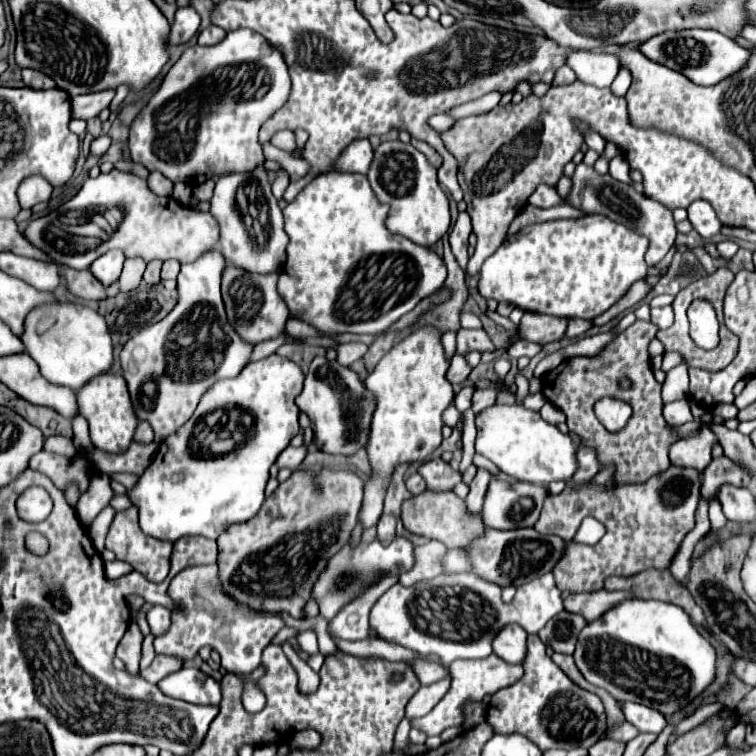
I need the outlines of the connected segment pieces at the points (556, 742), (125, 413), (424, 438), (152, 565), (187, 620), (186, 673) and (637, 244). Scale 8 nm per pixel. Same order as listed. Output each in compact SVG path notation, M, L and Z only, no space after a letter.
M537 635L527 637L527 655L523 659L523 677L499 689L487 707L487 723L495 733L521 733L529 737L541 751L545 749L575 749L597 743L605 731L605 707L601 699L577 687L545 653Z
M111 371L95 375L93 379L89 379L89 383L83 389L77 391L77 403L79 403L79 413L89 423L91 443L107 453L123 453L127 445L133 441L133 433L139 423L131 407L125 379Z
M425 327L397 343L365 379L367 389L375 393L377 409L373 413L367 445L371 475L365 483L365 497L359 513L363 529L375 527L379 523L393 469L399 463L423 461L441 445L441 413L453 399L451 383L445 377L447 369L449 361L443 355L439 331Z
M129 507L127 511L121 511L115 515L109 533L107 533L107 549L117 555L119 561L127 561L135 571L147 575L151 581L163 581L169 573L169 557L173 543L171 541L159 541L149 537L141 531L139 519L137 519L137 507Z
M203 565L203 567L187 567L183 569L179 575L173 577L171 585L169 585L169 595L171 599L183 607L183 611L175 611L173 619L171 619L171 629L167 631L167 635L155 637L155 651L159 655L169 655L169 657L177 657L183 661L195 659L195 655L199 653L201 647L211 645L215 651L221 653L221 665L235 675L251 675L259 665L261 665L261 653L263 649L271 643L273 635L285 627L285 623L275 617L273 613L265 613L265 611L253 611L247 605L223 595L223 589L219 587L219 579L217 579L217 565Z
M181 667L179 671L163 677L157 687L173 699L195 705L219 705L221 701L221 685L195 667Z
M583 215L579 219L555 219L539 225L529 225L523 231L507 237L503 245L485 259L479 273L479 293L485 299L493 297L495 301L509 301L523 311L557 315L565 319L593 319L605 313L615 301L619 301L631 283L647 275L645 251L647 239L627 231L627 227L603 215Z

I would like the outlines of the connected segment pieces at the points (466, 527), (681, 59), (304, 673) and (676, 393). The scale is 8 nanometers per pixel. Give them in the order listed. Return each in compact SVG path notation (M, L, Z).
M425 489L423 493L403 501L403 505L401 505L401 521L403 521L403 527L409 533L441 541L447 547L467 545L471 539L475 539L475 535L485 531L479 515L469 515L465 511L463 499L459 499L453 491L431 491L431 489Z
M687 29L687 31L665 31L659 33L643 43L637 45L637 49L651 61L661 63L673 71L683 73L687 79L691 79L697 85L715 85L719 79L725 79L727 75L733 75L739 71L747 59L749 51L735 43L733 39L725 37L719 31L713 29Z
M283 643L283 653L287 655L289 663L293 665L293 669L297 671L297 677L299 677L299 691L301 693L315 693L317 687L319 687L319 675L303 661L299 659L299 655L293 651L293 647L289 643Z
M677 365L667 373L667 379L661 389L663 403L673 403L679 399L687 397L687 387L689 387L689 377L687 377L687 365Z

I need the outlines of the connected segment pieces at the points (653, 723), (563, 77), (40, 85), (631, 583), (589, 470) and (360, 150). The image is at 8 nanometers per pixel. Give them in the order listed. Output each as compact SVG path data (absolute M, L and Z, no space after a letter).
M623 703L621 711L623 711L625 719L631 725L635 725L639 731L649 731L649 733L659 735L663 731L663 727L667 725L665 717L659 711L655 711L651 707L643 707L639 703Z
M565 65L565 67L561 67L559 69L559 75L555 77L555 83L553 85L571 85L571 83L575 83L575 73Z
M23 69L23 83L31 89L51 89L51 87L55 87L53 79L49 79L41 71L33 71L33 69Z
M647 569L633 577L611 577L605 581L607 591L629 591L635 599L657 599L665 603L679 605L695 625L707 629L701 607L691 599L687 587L679 585L669 571Z
M579 447L577 449L577 475L571 477L571 483L585 483L589 479L593 479L599 471L599 465L597 465L597 459L593 455L593 451L589 447Z
M367 139L353 141L337 161L337 169L343 173L363 173L367 175L373 161L373 149Z

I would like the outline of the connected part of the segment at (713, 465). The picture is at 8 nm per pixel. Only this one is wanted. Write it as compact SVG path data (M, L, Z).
M719 457L719 459L713 459L707 469L703 471L703 487L701 487L701 493L705 499L709 499L709 495L715 495L715 491L723 485L723 483L731 483L735 487L749 487L751 485L751 473L731 461L729 457Z

